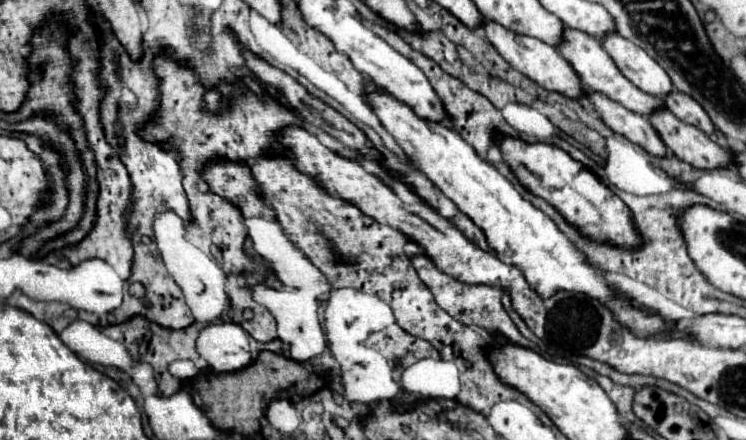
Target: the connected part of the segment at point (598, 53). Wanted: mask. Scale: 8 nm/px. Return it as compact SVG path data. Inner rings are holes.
M563 28L563 44L557 44L559 54L573 66L573 70L577 72L577 76L581 78L583 88L587 90L595 90L595 92L603 92L607 94L611 100L623 104L625 108L641 114L641 116L649 116L653 110L663 108L663 100L645 94L643 90L639 90L635 84L631 84L615 66L615 62L611 60L611 56L601 48L599 40L595 40L593 36L581 32L581 30L573 30L573 28Z

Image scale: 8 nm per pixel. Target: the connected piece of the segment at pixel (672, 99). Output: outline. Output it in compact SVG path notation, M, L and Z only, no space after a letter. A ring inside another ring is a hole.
M673 88L663 100L665 100L665 108L671 110L679 120L683 120L691 126L697 126L705 134L713 132L713 124L711 124L707 112L689 94L683 94L683 92Z

